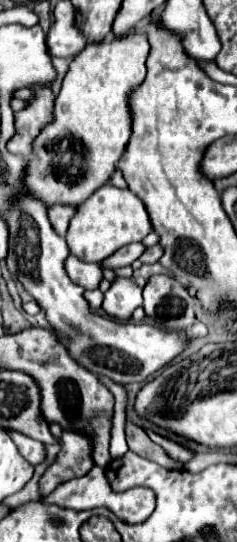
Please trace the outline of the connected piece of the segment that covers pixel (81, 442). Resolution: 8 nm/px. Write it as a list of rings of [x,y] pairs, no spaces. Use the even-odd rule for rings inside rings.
[[[62,432],[62,452],[40,480],[40,494],[48,496],[64,480],[88,474],[92,464],[92,440],[84,432]]]

